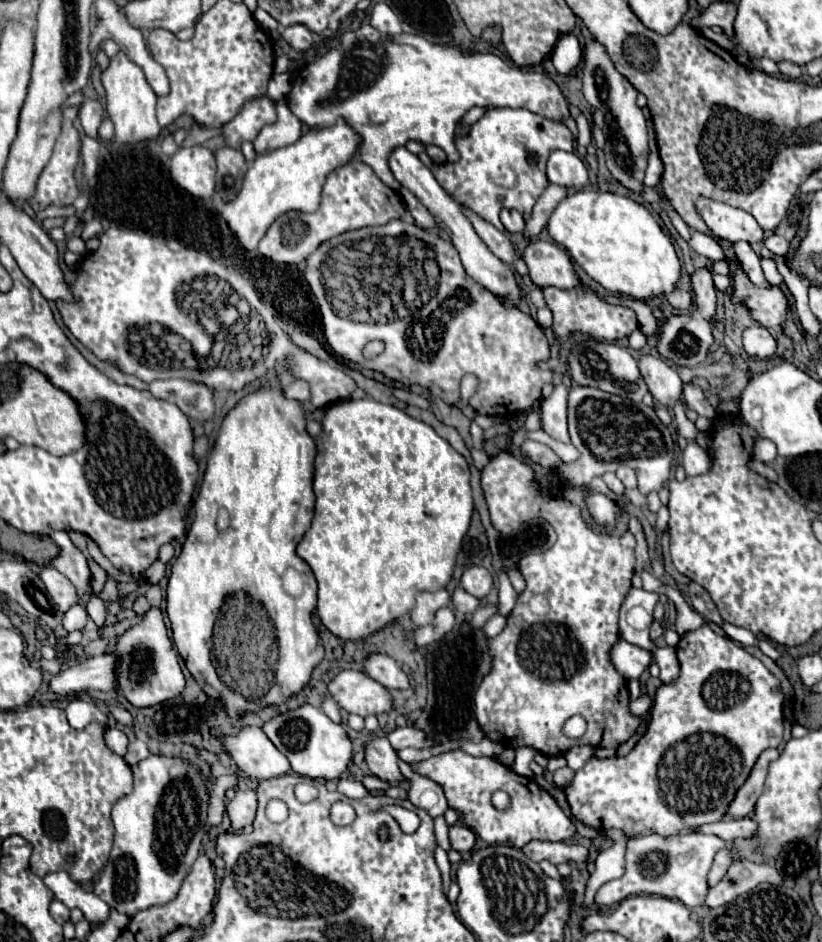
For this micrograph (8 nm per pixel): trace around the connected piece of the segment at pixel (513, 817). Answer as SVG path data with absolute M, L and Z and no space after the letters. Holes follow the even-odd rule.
M451 750L421 762L413 762L411 768L417 774L435 780L443 788L449 808L459 812L461 822L489 844L509 842L515 848L523 848L531 840L563 842L575 836L573 822L565 816L565 812L557 806L549 792L539 788L535 780L515 774L509 766L497 762L495 758L477 758L463 750ZM497 790L505 790L511 796L511 804L507 810L497 810L491 804L491 796Z

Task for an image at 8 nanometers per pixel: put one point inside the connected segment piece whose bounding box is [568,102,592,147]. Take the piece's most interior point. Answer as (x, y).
(584, 138)

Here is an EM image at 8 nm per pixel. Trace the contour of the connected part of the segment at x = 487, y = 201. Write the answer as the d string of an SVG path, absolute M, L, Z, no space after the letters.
M493 108L471 126L471 132L465 138L457 138L455 142L461 154L457 166L449 166L447 162L433 166L431 172L459 204L469 206L497 230L503 230L499 212L503 208L531 212L537 198L549 184L545 176L549 154L553 150L573 152L575 138L563 122L553 122L529 110Z

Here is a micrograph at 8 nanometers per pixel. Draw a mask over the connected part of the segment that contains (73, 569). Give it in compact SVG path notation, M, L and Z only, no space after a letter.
M53 532L51 538L53 538L53 542L61 550L59 556L54 559L53 566L61 574L65 574L75 584L79 596L83 596L85 586L91 580L91 572L89 572L89 566L85 556L73 546L73 542L67 536L67 532Z

